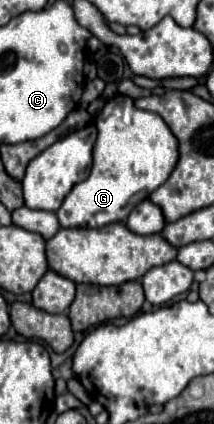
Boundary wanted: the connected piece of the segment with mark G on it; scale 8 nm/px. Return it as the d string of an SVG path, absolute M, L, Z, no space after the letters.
M115 95L111 101L105 103L103 111L97 117L97 141L93 147L93 167L87 181L77 183L71 193L65 197L63 205L57 211L61 227L105 227L115 221L125 221L133 207L147 199L157 185L165 183L165 177L177 165L177 141L173 141L173 133L157 113L141 111L133 107L133 99L125 95Z

